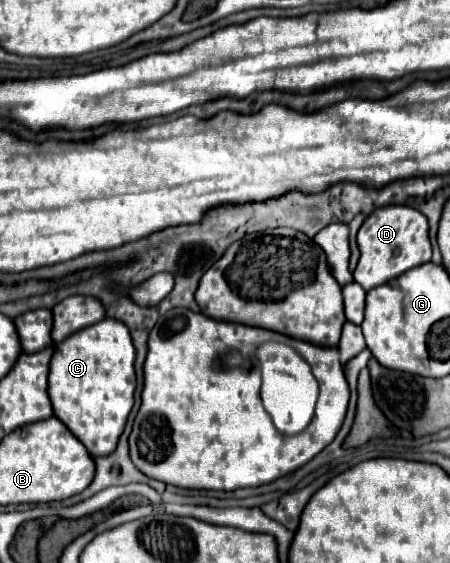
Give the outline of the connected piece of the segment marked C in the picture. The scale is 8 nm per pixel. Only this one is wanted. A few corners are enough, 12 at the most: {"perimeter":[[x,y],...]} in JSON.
{"perimeter":[[111,317],[55,345],[49,397],[91,457],[133,407],[135,345]]}

